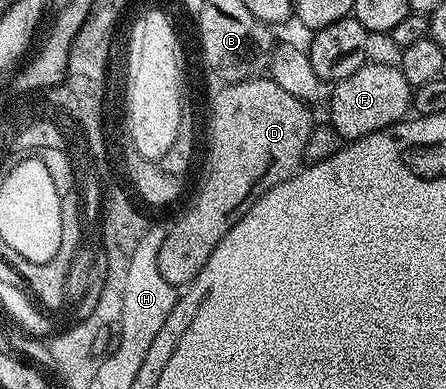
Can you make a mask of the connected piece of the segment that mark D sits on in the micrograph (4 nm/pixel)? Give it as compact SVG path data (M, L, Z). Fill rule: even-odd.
M273 78L265 83L248 83L244 81L235 87L233 90L225 91L224 95L221 95L220 99L217 99L217 111L214 114L215 118L215 177L210 181L209 186L205 188L205 193L201 195L201 198L193 199L190 202L190 207L186 209L181 215L181 220L172 228L171 226L166 230L165 240L160 249L159 255L159 271L163 273L163 277L167 277L167 281L172 287L178 289L184 289L192 283L194 277L207 265L207 261L213 257L213 254L219 250L223 237L229 235L231 228L236 227L239 220L245 218L245 214L252 211L253 206L259 203L264 195L269 194L269 191L273 187L280 187L289 179L293 178L295 172L302 166L304 160L304 150L307 149L308 138L311 137L311 133L315 126L315 120L310 108L299 97L291 97L291 93L287 93L287 89L283 89L278 85Z

